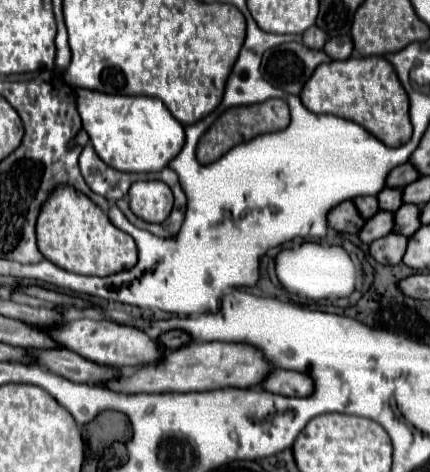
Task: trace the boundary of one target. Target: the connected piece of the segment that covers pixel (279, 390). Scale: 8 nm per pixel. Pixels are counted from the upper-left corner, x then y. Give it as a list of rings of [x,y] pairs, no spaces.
[[[276,368],[270,372],[262,388],[274,394],[282,394],[282,396],[302,396],[304,398],[314,392],[314,380],[302,372]]]

